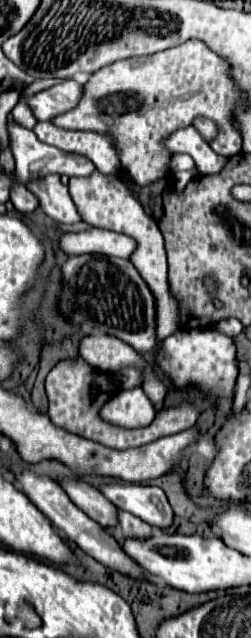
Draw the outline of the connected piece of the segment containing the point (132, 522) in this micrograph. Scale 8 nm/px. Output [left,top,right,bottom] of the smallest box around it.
[117,510,153,536]

